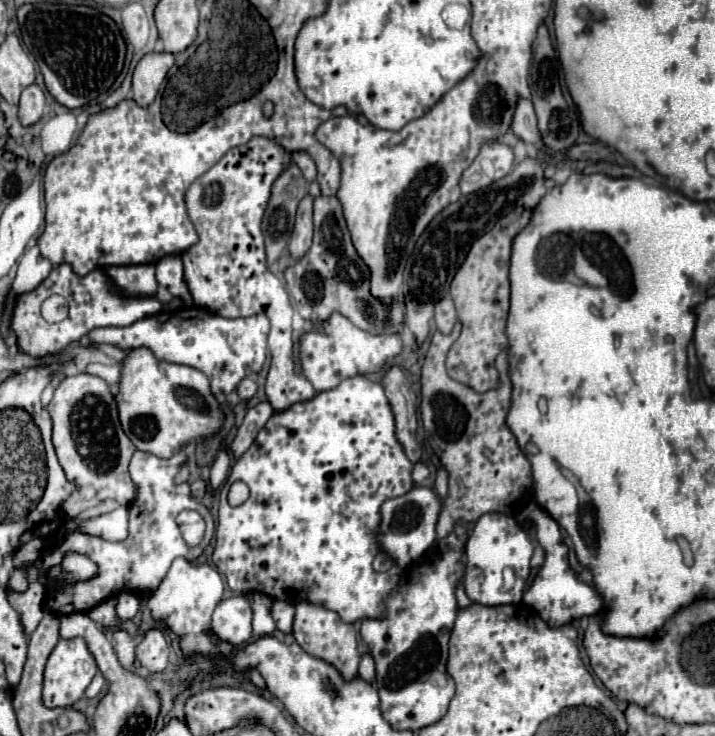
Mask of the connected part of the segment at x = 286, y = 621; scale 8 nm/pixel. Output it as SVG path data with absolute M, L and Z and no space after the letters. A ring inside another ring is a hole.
M274 601L272 617L274 617L276 627L278 627L280 631L290 633L290 629L292 629L292 619L294 619L294 603L290 603L290 601Z

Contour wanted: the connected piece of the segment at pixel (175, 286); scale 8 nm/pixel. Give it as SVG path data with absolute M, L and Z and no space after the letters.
M166 255L156 263L156 281L166 287L172 297L180 295L180 299L184 299L184 305L194 305L192 293L188 291L188 283L184 279L180 255Z

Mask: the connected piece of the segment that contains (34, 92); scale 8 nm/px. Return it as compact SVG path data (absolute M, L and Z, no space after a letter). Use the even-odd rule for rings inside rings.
M30 85L22 91L20 97L20 105L18 105L18 119L24 127L34 125L36 121L40 121L42 113L44 113L44 105L46 105L46 97L42 93L42 89L38 85Z

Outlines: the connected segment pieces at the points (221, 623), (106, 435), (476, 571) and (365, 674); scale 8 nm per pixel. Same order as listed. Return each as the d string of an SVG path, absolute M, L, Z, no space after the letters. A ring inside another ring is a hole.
M234 595L216 605L212 615L212 633L232 645L252 637L252 609L244 595Z
M88 373L66 377L58 385L48 411L54 423L54 447L58 461L66 479L76 485L72 495L62 503L62 515L66 519L74 519L84 509L96 507L106 499L116 499L118 503L128 505L136 493L128 475L128 463L136 447L120 427L116 401L106 381Z
M490 513L482 515L474 529L470 539L466 541L464 553L466 553L466 573L464 573L464 587L466 595L472 603L480 605L508 605L508 603L520 603L522 591L526 585L526 579L530 575L530 557L532 557L534 545L532 545L532 533L530 525L520 525L510 515ZM510 567L516 575L516 583L510 591L502 591L502 571Z
M364 653L362 657L360 657L360 669L358 669L358 675L362 677L362 679L366 679L366 681L372 681L374 679L374 659L372 659L372 655L370 653Z

